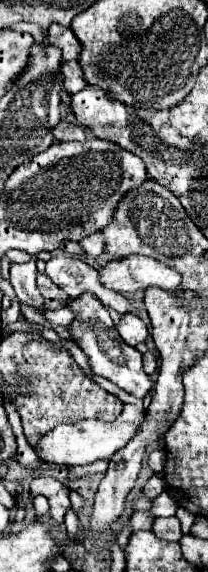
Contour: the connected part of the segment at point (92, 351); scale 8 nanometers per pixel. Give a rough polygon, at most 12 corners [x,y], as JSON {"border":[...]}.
{"border":[[67,300],[65,328],[95,374],[145,398],[141,354],[121,342],[109,310]]}

